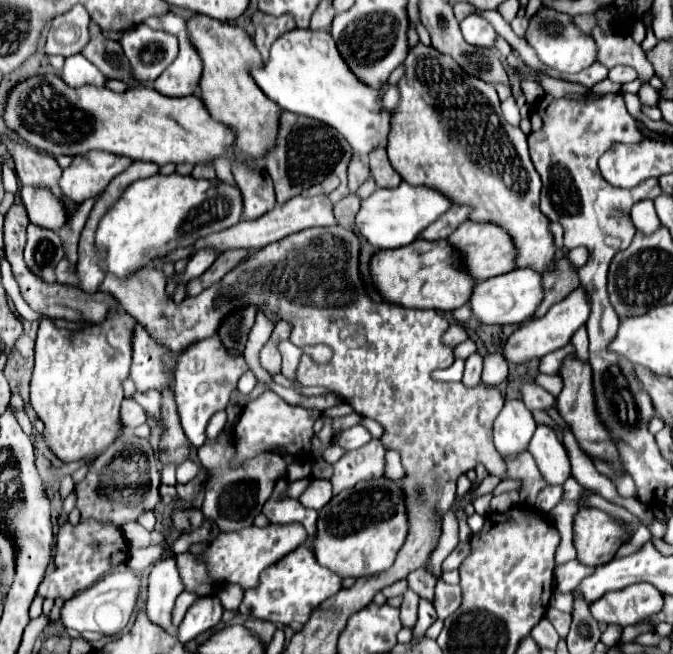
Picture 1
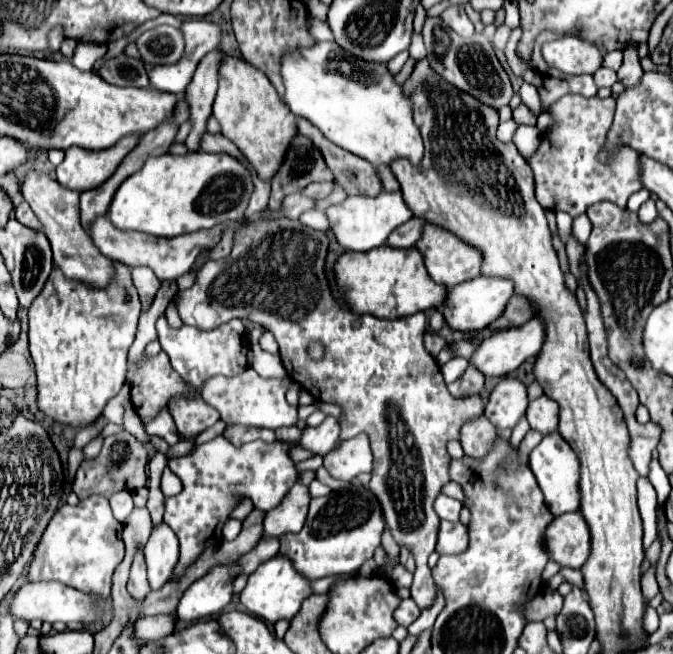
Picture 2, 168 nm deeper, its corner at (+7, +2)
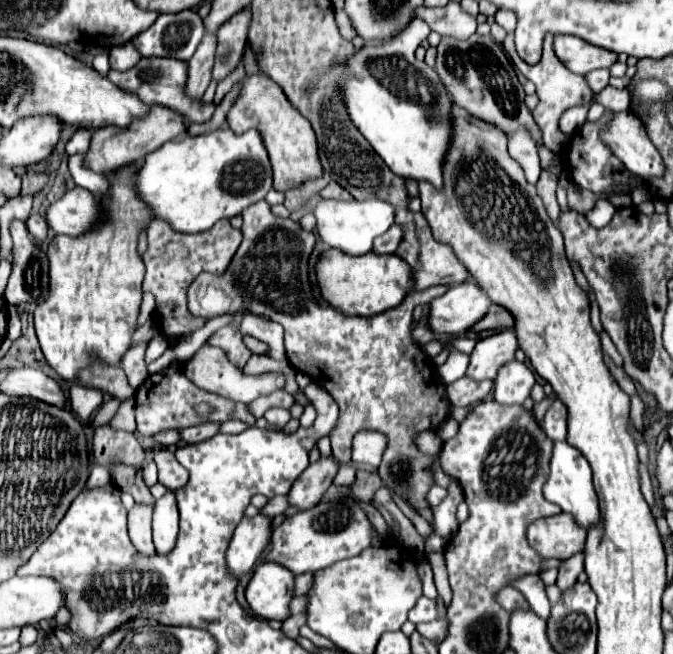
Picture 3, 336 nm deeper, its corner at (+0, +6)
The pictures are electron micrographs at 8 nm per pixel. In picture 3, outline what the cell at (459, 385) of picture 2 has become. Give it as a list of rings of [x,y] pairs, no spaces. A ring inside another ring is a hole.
[[[464,376],[458,382],[448,384],[446,392],[450,394],[450,400],[454,406],[474,406],[492,392],[492,382],[490,380],[476,382],[472,378]]]

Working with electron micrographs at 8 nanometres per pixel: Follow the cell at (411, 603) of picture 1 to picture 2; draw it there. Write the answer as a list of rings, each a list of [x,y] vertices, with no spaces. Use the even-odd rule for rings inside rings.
[[[405,598],[405,600],[399,604],[399,608],[395,610],[395,620],[397,620],[401,626],[409,626],[411,622],[417,620],[419,614],[421,614],[421,610],[419,610],[419,606],[415,604],[415,600],[413,600],[413,598]]]

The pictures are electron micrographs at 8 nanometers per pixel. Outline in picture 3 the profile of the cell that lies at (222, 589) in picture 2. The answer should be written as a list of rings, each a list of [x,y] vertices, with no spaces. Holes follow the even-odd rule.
[[[260,514],[254,518],[244,518],[238,524],[226,552],[226,566],[232,578],[242,580],[252,570],[256,558],[270,540],[270,534],[270,518]]]

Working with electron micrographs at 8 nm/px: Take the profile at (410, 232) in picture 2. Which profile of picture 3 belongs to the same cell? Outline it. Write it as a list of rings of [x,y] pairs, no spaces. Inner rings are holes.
[[[398,224],[390,226],[390,230],[386,234],[382,234],[382,238],[376,238],[374,240],[374,252],[380,252],[380,254],[392,254],[400,242],[404,238],[404,232]]]

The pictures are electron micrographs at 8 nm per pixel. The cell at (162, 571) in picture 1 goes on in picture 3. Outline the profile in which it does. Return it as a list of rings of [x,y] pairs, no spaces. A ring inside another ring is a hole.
[[[168,492],[164,498],[156,500],[152,532],[154,532],[156,552],[160,556],[170,554],[174,550],[176,538],[178,538],[178,508],[176,508],[174,494]]]

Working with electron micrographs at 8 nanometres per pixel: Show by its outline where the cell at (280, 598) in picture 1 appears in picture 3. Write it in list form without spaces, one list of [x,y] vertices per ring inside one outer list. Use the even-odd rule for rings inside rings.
[[[276,562],[256,564],[246,586],[246,600],[252,612],[264,620],[284,622],[290,616],[294,578],[296,576],[288,568]]]

